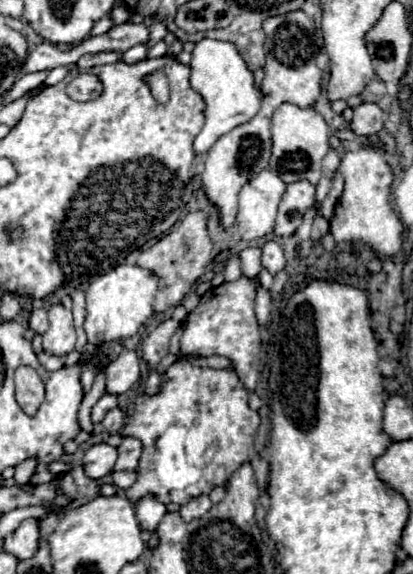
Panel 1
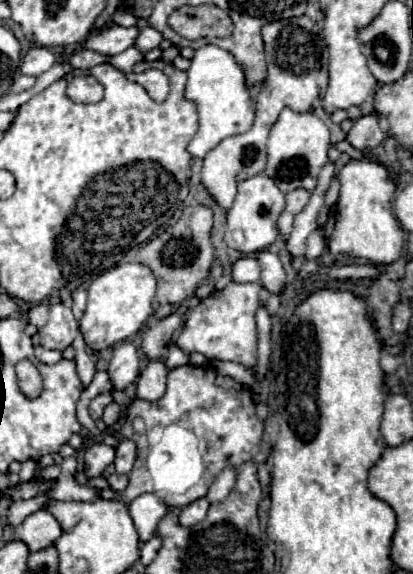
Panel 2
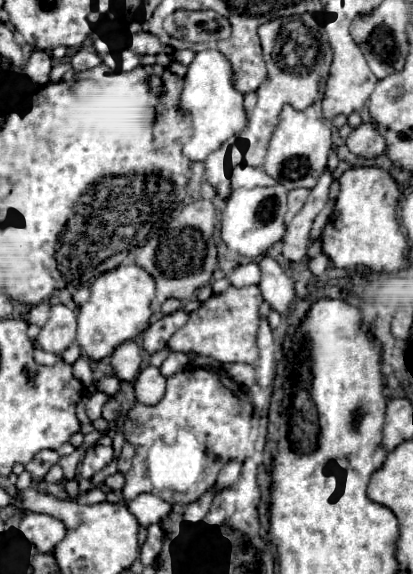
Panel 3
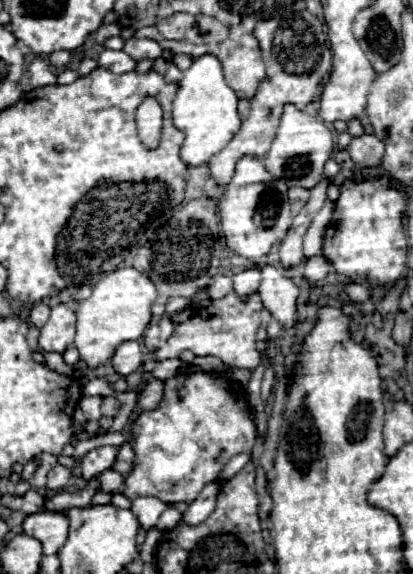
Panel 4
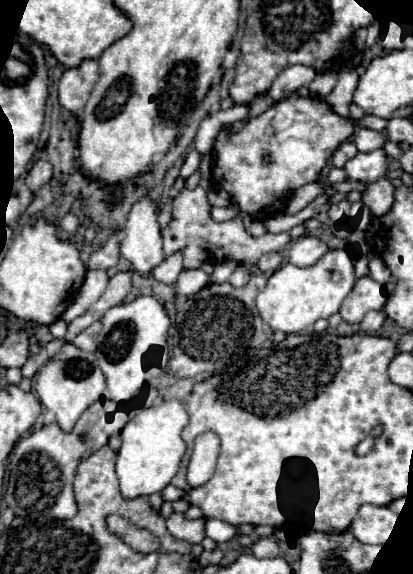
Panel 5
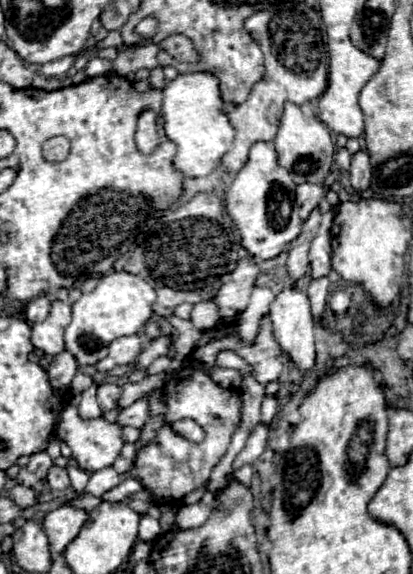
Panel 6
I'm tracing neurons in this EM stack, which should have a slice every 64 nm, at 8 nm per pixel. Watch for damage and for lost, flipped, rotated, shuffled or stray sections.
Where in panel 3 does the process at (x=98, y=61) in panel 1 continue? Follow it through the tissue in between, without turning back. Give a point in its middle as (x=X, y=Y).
(x=83, y=60)

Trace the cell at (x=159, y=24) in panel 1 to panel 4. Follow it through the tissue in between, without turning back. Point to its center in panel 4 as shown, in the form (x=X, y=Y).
(x=139, y=48)

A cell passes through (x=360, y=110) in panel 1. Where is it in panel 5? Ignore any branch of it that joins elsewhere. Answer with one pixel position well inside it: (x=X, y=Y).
(x=12, y=352)

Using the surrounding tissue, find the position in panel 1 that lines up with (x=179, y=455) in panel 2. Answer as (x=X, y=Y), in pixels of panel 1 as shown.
(x=182, y=451)

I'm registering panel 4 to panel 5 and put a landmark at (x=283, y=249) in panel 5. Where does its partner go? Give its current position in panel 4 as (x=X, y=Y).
(x=148, y=349)

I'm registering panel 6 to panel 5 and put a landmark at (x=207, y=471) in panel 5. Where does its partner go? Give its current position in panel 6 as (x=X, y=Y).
(x=135, y=112)

